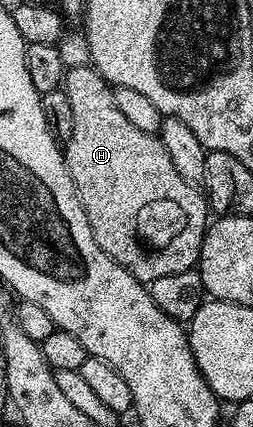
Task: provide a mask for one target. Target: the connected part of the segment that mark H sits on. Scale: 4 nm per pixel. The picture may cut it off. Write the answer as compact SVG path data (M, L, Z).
M91 65L66 70L61 88L73 111L73 135L65 142L67 170L81 199L81 207L85 207L89 227L93 227L93 239L97 239L101 251L144 283L196 268L209 224L206 196L192 182L177 175L169 151L165 151L156 134L137 131L137 127L121 115L115 102L115 89Z

